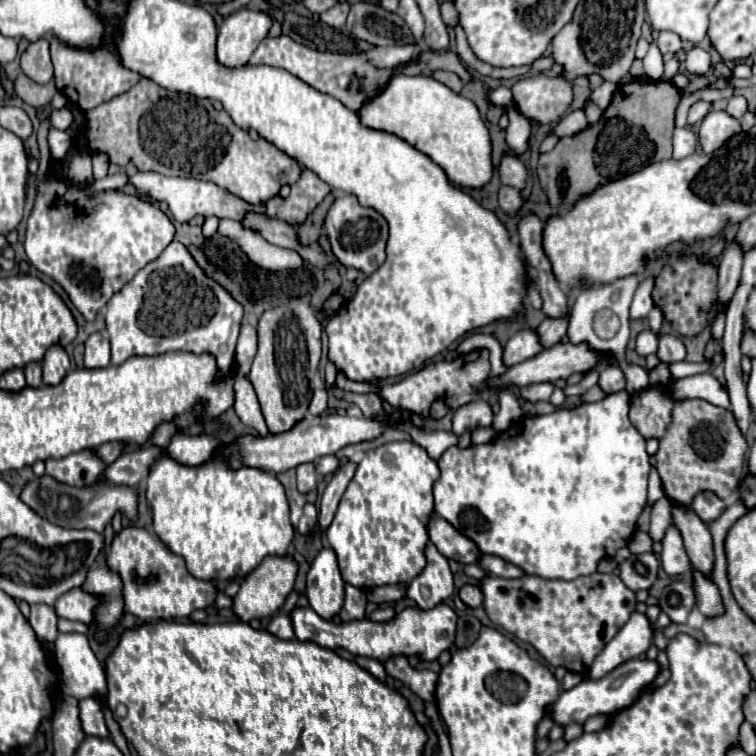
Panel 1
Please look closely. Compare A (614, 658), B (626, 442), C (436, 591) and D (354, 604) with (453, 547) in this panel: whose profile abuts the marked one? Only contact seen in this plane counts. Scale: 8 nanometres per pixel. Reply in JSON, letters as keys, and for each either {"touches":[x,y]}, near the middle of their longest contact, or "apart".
{"A":"apart","B":{"touches":[458,531]},"C":{"touches":[438,551]},"D":"apart"}

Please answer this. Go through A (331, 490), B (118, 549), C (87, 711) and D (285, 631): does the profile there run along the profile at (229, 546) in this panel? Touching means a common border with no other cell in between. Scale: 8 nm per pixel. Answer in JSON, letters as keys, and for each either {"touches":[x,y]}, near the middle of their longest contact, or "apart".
{"A":"apart","B":{"touches":[183,558]},"C":"apart","D":"apart"}

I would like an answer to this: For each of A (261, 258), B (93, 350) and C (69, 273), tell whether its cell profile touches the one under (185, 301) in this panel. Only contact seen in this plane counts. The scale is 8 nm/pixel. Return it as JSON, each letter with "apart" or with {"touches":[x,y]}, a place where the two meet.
{"A":"apart","B":{"touches":[109,345]},"C":{"touches":[136,273]}}

